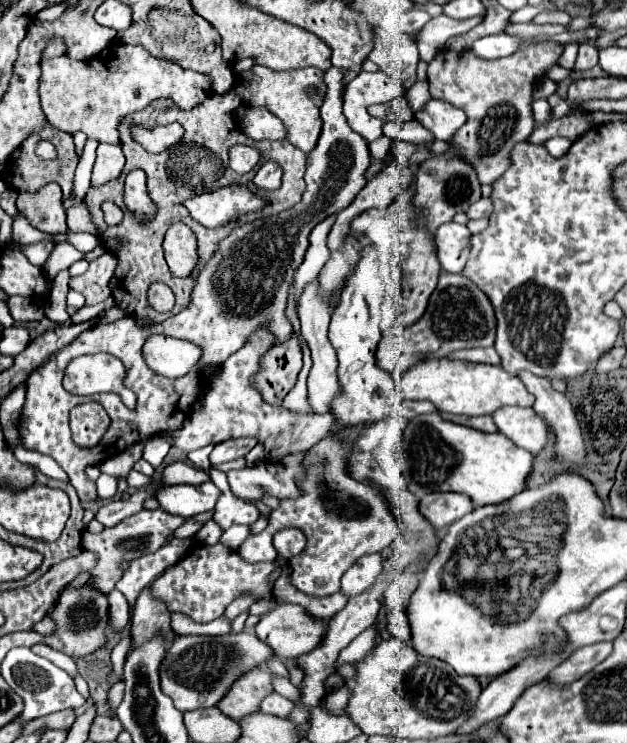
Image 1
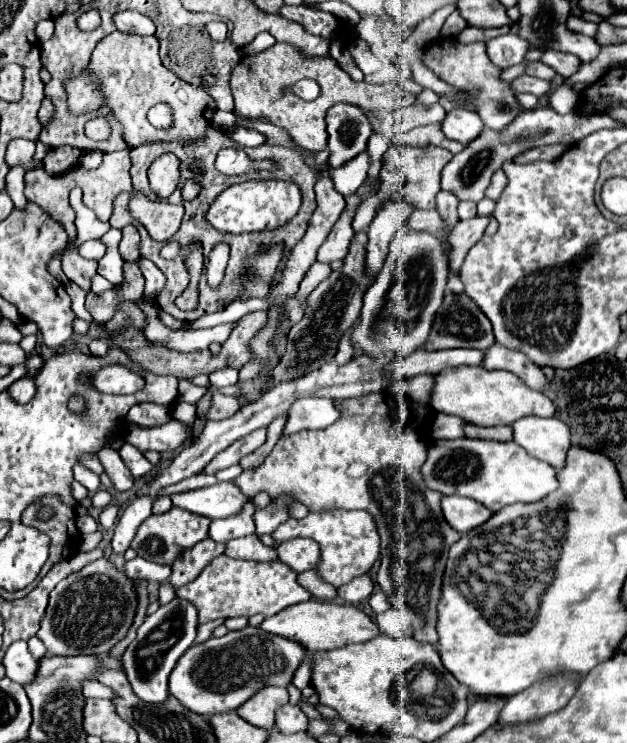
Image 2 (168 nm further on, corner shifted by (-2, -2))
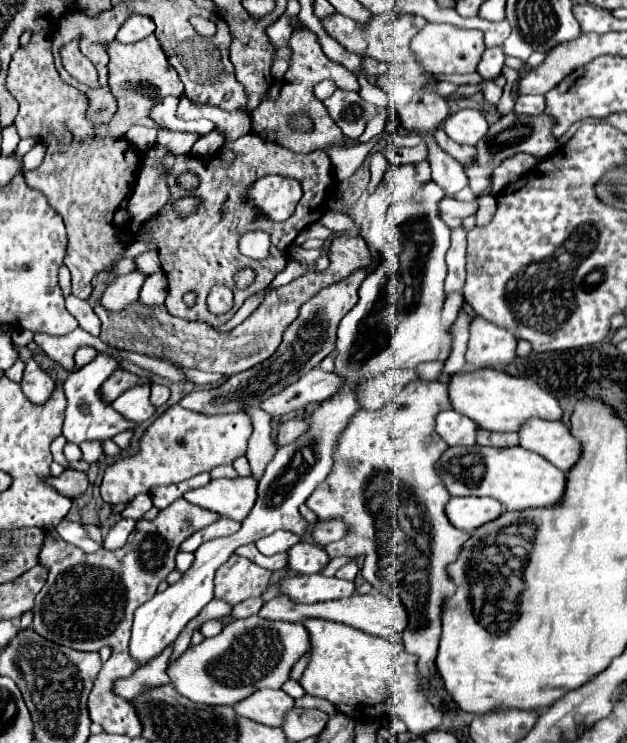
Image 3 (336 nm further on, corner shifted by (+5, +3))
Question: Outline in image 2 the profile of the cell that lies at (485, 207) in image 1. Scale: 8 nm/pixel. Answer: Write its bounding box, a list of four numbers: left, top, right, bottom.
[452,214,490,272]

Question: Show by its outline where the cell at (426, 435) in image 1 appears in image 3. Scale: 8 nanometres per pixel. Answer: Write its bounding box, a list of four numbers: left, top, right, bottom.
[437,447,565,511]

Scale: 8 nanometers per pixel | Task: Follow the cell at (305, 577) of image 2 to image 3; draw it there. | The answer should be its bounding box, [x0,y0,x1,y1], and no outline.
[321,557,353,577]

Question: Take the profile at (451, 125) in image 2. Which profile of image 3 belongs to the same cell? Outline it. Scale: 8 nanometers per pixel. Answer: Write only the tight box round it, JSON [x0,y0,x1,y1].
[443,109,489,145]

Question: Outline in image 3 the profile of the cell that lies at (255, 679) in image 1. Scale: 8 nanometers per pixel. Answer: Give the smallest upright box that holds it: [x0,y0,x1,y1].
[235,689,293,727]

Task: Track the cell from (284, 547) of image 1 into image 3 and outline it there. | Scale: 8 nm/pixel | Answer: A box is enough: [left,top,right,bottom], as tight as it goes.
[287,541,329,573]

